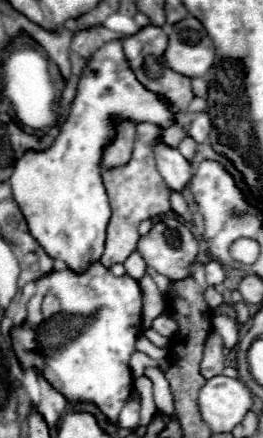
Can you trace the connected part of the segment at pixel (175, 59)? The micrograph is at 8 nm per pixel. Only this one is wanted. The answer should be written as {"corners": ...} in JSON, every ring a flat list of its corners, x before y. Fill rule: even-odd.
{"corners":[[188,16,172,28,164,58,174,72,190,78,204,76,210,70,214,64,214,48,194,16]]}

